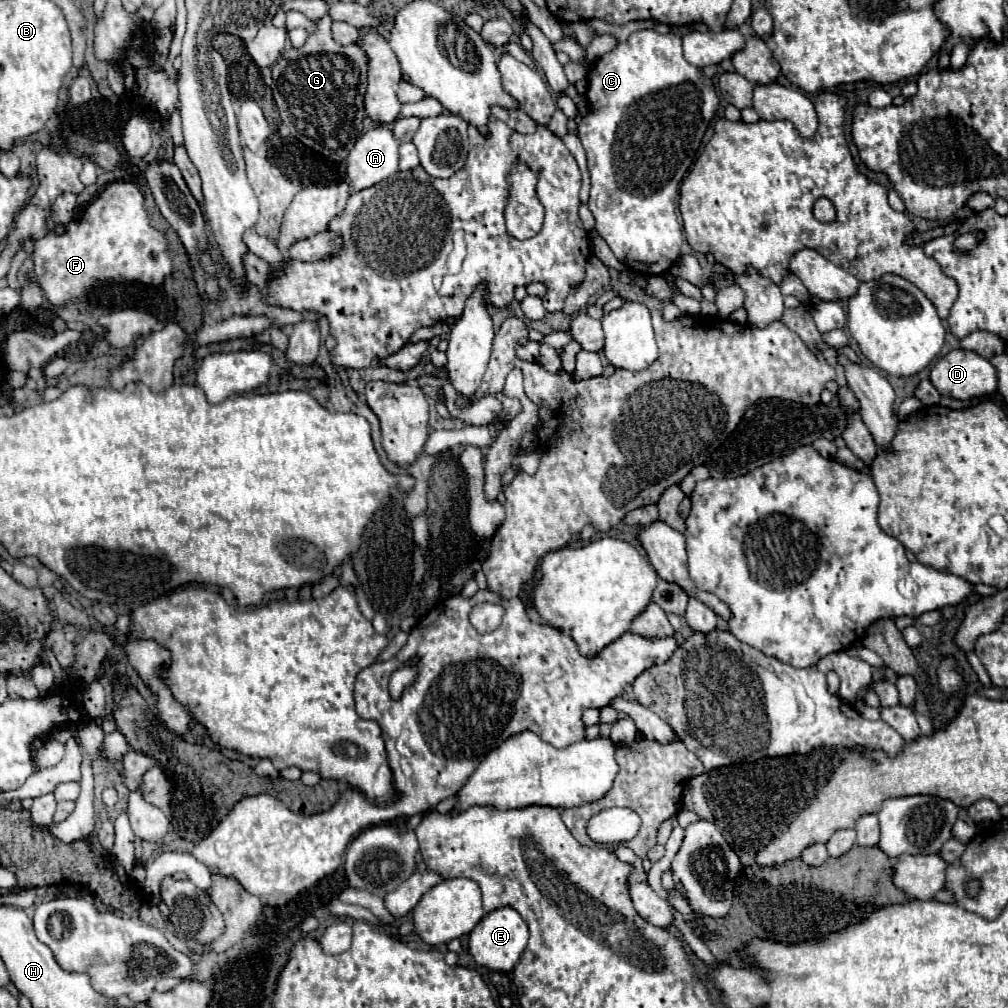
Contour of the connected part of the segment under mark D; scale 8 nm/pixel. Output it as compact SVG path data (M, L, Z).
M953 349L931 369L931 383L941 395L959 401L987 397L997 389L993 365L973 351Z

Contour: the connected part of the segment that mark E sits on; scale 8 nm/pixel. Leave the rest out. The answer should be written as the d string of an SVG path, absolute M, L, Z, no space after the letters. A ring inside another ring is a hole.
M503 907L503 909L497 909L497 911L485 915L477 923L477 927L471 931L469 953L477 965L487 967L491 971L505 971L507 973L517 965L523 951L527 949L527 939L529 939L529 931L527 931L527 925L521 919L521 915L511 907Z

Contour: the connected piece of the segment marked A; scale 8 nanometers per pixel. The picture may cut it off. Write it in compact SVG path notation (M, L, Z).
M375 127L361 135L347 159L347 177L353 191L373 187L395 175L399 171L397 149L399 143L387 127Z

